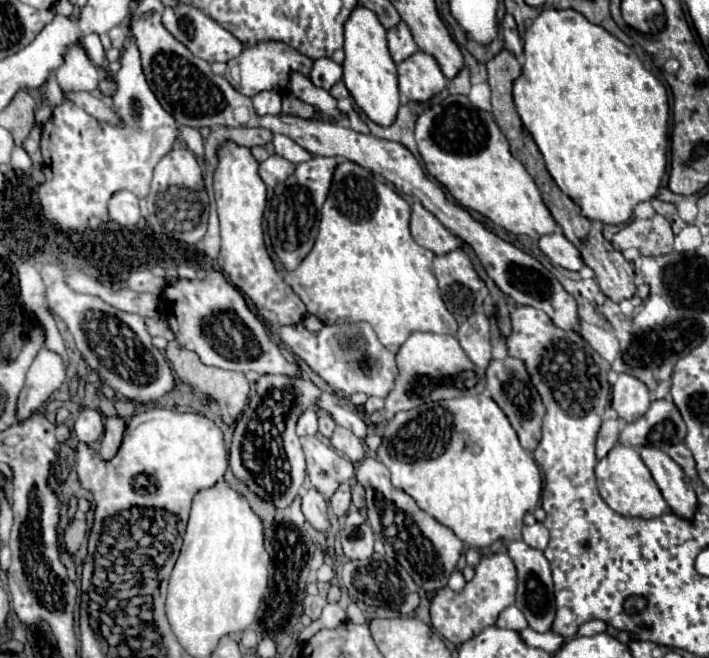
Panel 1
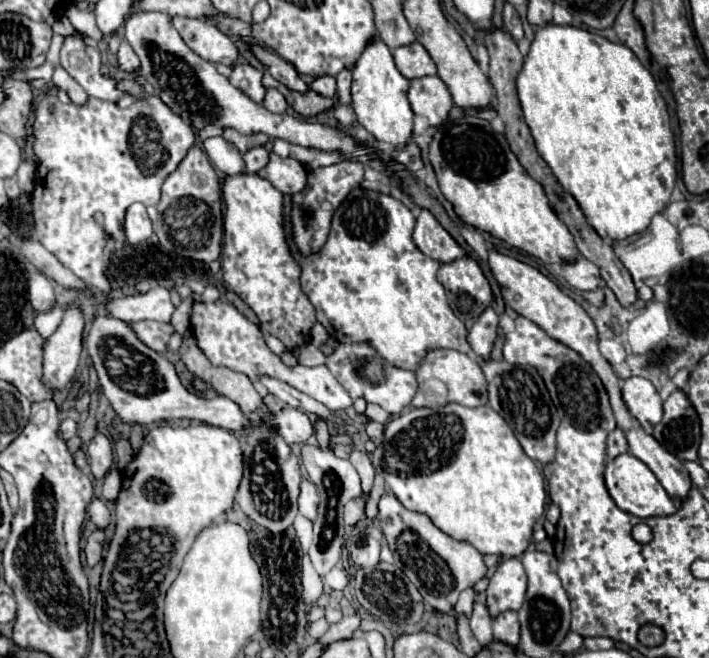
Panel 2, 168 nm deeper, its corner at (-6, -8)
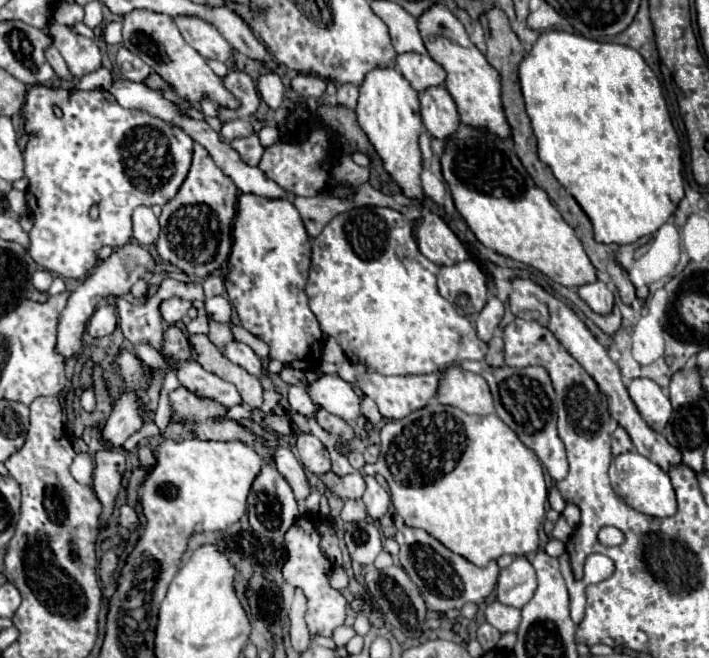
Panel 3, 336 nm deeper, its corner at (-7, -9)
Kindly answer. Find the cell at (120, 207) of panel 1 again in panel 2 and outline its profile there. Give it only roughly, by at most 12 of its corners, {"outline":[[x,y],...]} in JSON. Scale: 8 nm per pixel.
{"outline":[[135,202],[125,214],[129,244],[147,240],[151,220],[143,204]]}

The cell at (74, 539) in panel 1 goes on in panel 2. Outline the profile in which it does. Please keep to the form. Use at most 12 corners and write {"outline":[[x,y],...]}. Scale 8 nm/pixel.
{"outline":[[95,530],[85,544],[85,558],[95,566],[103,558],[103,530]]}

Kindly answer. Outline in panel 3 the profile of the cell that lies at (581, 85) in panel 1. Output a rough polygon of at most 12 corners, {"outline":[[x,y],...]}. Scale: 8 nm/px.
{"outline":[[544,31],[538,157],[600,243],[684,197],[662,87],[626,45]]}

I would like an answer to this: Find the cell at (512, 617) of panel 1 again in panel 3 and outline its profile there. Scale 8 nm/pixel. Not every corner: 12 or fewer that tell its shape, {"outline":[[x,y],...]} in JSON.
{"outline":[[494,601],[486,621],[500,633],[516,631],[520,609]]}

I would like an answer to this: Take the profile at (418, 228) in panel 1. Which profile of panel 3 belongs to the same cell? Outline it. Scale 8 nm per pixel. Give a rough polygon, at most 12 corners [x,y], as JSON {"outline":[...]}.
{"outline":[[424,211],[418,247],[436,265],[468,259],[454,231]]}

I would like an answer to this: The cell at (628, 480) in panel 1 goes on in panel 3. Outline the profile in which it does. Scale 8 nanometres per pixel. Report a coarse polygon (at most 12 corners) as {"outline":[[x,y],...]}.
{"outline":[[636,451],[614,457],[614,491],[650,517],[676,513],[666,471]]}

